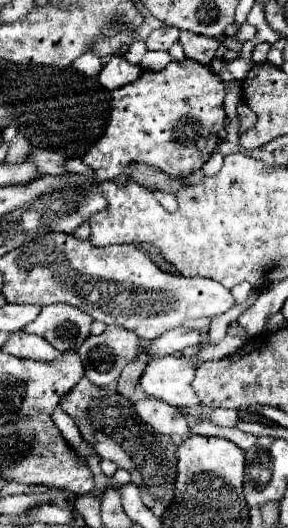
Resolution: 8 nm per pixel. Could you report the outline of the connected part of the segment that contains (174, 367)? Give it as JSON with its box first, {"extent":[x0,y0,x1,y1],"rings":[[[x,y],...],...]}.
{"extent":[140,356,200,408],"rings":[[[166,356],[158,360],[150,360],[140,378],[140,386],[146,394],[156,396],[170,406],[186,408],[198,406],[200,400],[192,388],[196,368],[190,360]]]}

